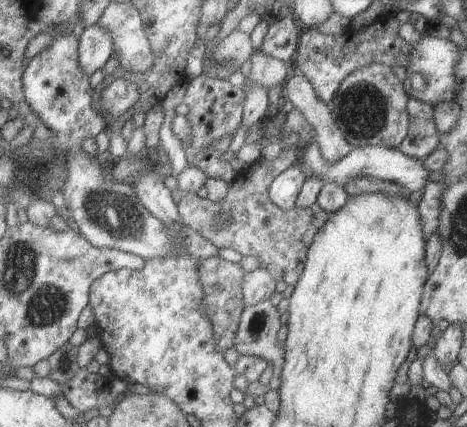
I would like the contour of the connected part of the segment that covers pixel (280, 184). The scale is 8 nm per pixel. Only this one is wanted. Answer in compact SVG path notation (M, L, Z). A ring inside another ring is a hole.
M296 162L291 167L283 170L268 187L270 201L282 211L288 211L295 207L296 199L302 185L305 183L306 175Z

